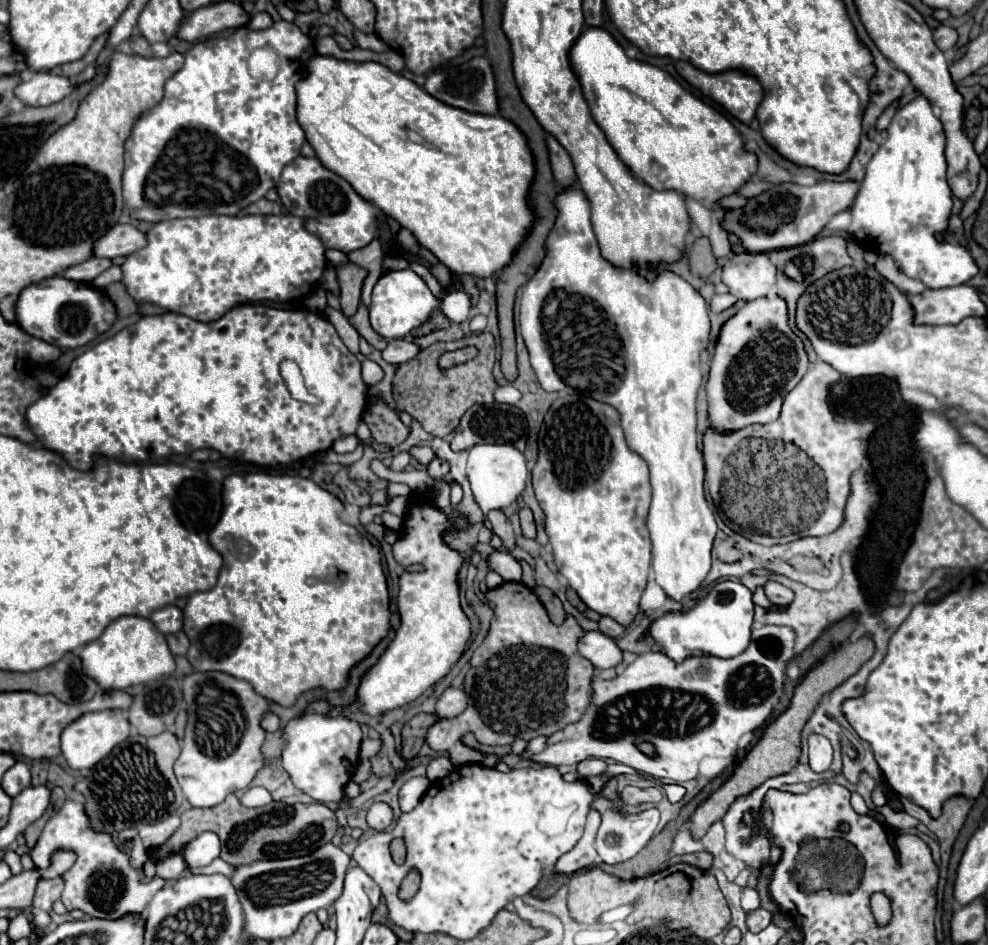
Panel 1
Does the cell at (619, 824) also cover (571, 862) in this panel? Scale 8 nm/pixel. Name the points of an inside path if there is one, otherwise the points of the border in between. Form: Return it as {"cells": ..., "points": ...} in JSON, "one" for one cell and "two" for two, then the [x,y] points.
{"cells":"two","points":[[599,828],[597,830],[597,835],[595,838],[595,848],[597,854],[600,856],[601,864]]}

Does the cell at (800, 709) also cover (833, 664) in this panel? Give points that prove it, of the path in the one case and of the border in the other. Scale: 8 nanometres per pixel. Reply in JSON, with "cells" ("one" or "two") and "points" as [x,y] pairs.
{"cells":"one","points":[[819,688]]}

